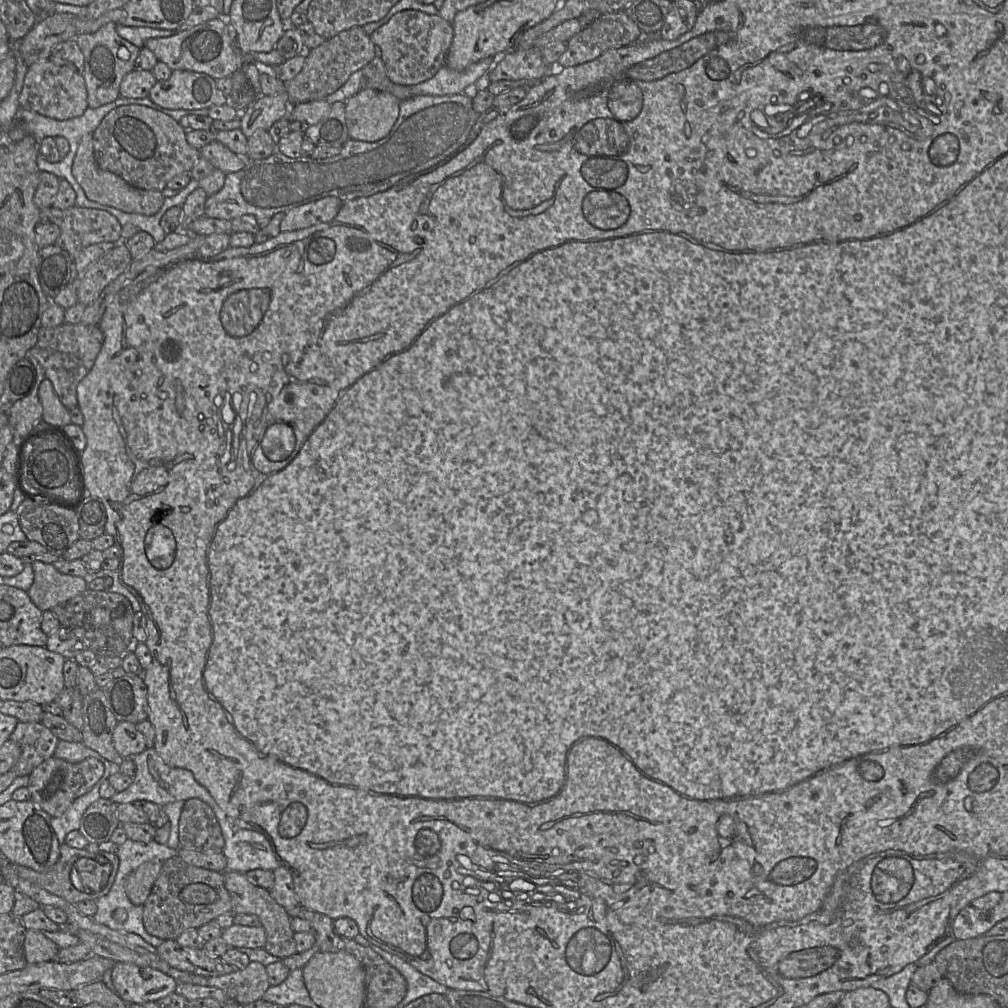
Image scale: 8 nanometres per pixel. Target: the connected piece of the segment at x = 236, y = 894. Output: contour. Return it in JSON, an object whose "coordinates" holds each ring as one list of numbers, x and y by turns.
{"coordinates":[[236,871,224,872,224,884,231,897,233,914,252,914,259,918,266,931,264,948,269,954,283,959,297,953,297,945,294,940,295,932,291,927,291,917,267,889,252,884,245,873]]}

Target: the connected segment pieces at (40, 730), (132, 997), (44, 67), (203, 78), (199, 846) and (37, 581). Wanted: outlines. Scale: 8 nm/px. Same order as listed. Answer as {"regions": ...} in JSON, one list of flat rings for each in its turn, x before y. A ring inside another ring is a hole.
{"regions":[[[18,722,10,740,21,747,17,763,10,769,17,776,29,775,34,768,54,756,59,739,41,722]],[[117,962,111,970,114,992,127,1004,142,1004,175,992,178,982,152,967]],[[50,59,40,60,27,69,18,98,19,106,56,120,81,116,88,108,87,90,83,76,69,66,57,65]],[[173,70,169,79,157,81,149,92,149,99,155,104,167,109,208,109,212,106,222,106,229,103,216,86,215,79,205,73,187,70]],[[198,798,184,802,179,820,179,846,204,852,222,851,225,841,212,808]],[[35,561,32,568,34,581,27,593,42,612,51,610,88,589,84,578,63,574,53,564]]]}

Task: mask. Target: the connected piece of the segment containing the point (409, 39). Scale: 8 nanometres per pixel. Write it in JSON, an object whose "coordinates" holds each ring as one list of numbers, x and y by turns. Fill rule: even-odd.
{"coordinates":[[407,9,394,14,370,35,370,39,381,49,389,79,397,84,414,85,432,78,445,65,453,40,453,28,439,14]]}

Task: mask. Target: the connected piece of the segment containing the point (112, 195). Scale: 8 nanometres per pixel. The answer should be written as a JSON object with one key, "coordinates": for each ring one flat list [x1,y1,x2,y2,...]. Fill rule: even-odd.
{"coordinates":[[92,134,84,135,79,142,72,164,72,175,89,200,114,207,126,213,154,215,160,210,165,199,161,191,135,188,120,176,110,171,102,170,94,158]]}

